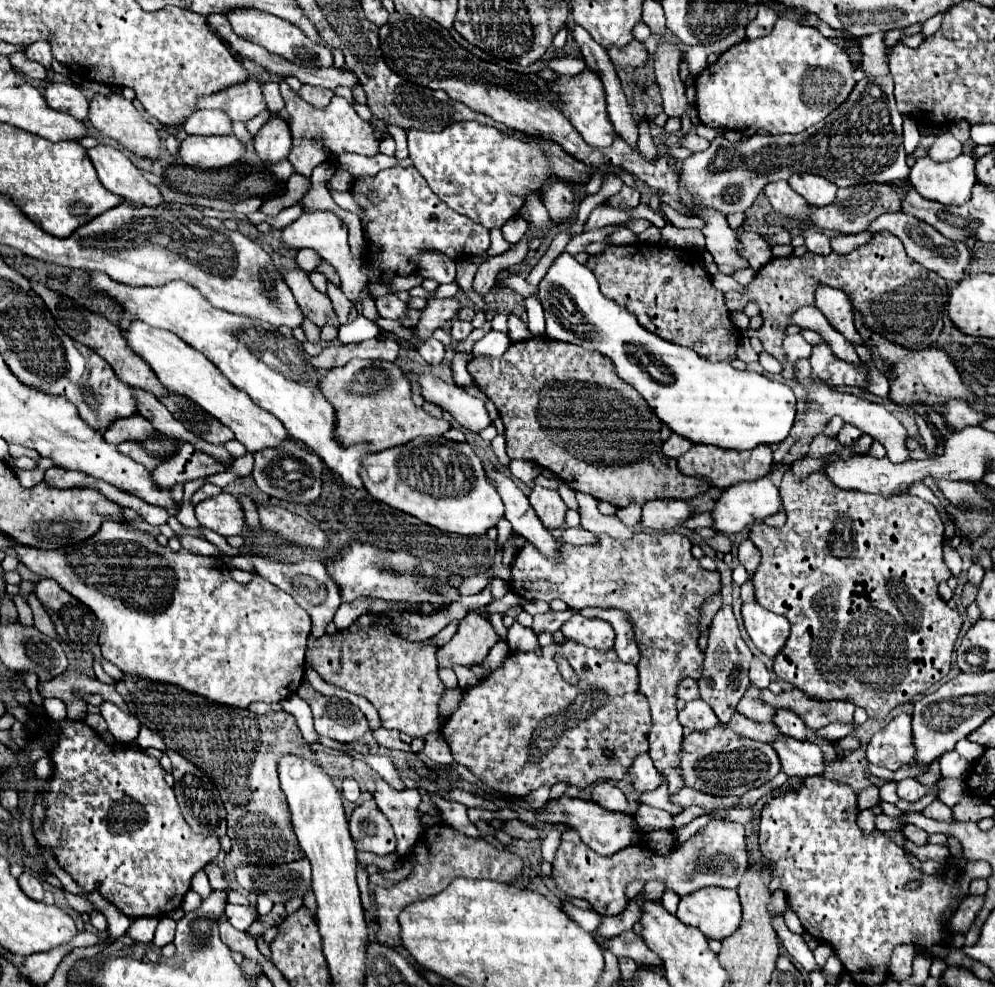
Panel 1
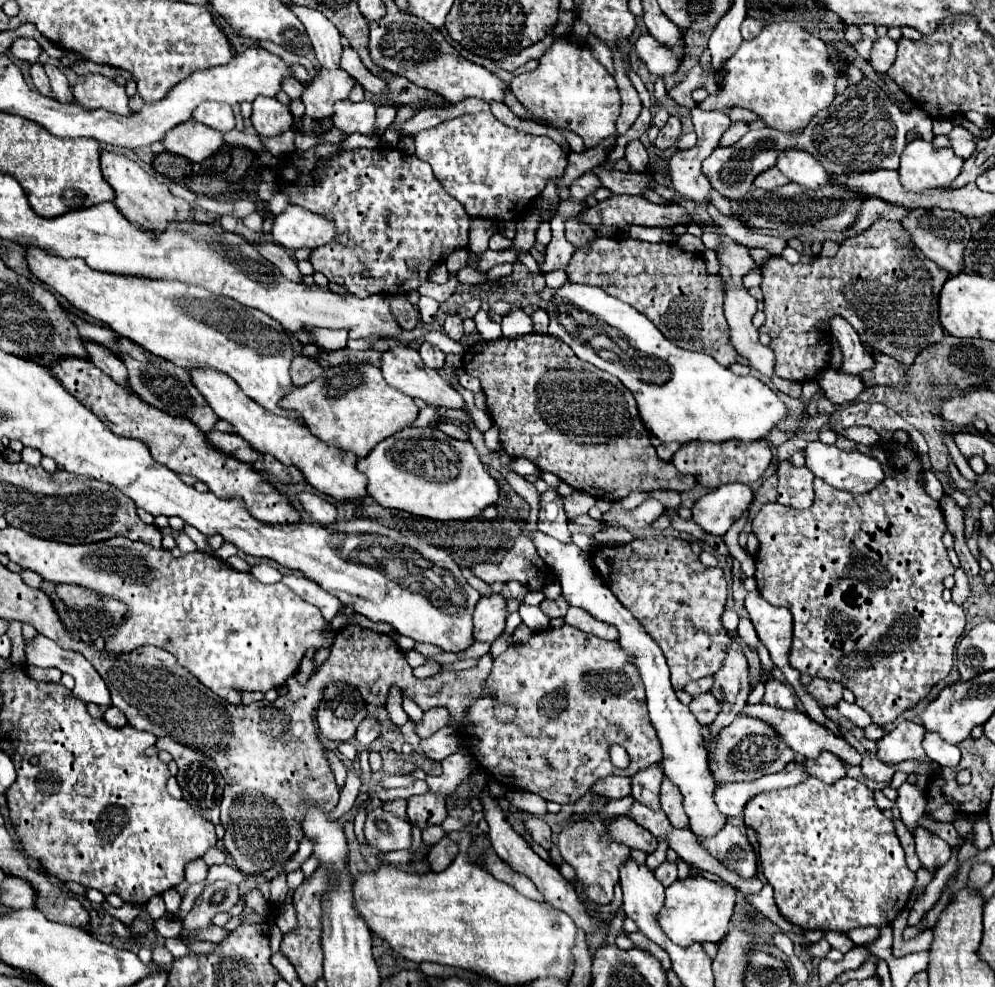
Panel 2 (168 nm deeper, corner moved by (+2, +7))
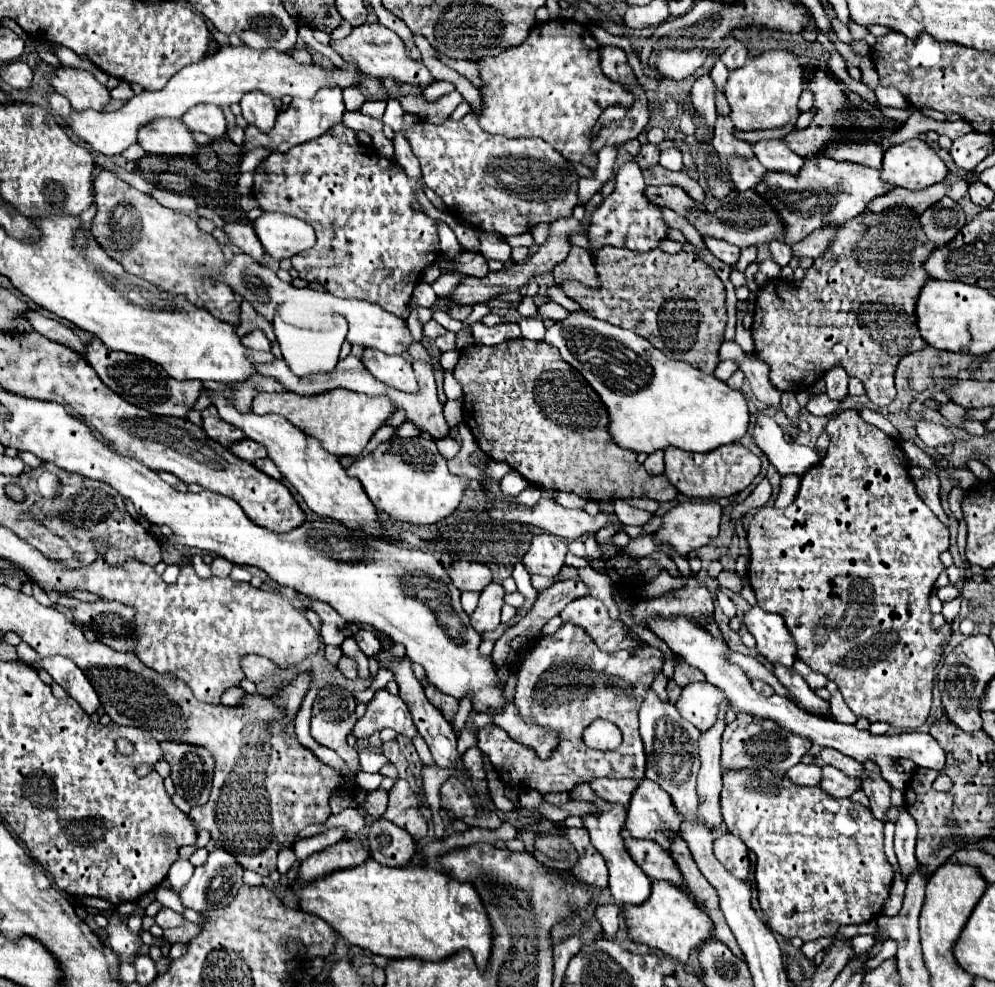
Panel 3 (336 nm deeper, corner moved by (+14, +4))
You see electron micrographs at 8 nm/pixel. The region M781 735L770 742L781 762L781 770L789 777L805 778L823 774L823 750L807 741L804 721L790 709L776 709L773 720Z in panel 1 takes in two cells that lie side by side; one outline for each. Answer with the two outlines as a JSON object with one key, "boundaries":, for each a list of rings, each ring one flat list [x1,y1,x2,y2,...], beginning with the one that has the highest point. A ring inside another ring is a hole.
{"boundaries":[[[776,709,773,723,780,729,781,735,784,737,794,738,799,742,807,742,807,727,804,725,804,721,790,709]],[[779,735,770,742,781,762,781,770,789,777,805,778,823,774,823,750,813,742,799,742]]]}

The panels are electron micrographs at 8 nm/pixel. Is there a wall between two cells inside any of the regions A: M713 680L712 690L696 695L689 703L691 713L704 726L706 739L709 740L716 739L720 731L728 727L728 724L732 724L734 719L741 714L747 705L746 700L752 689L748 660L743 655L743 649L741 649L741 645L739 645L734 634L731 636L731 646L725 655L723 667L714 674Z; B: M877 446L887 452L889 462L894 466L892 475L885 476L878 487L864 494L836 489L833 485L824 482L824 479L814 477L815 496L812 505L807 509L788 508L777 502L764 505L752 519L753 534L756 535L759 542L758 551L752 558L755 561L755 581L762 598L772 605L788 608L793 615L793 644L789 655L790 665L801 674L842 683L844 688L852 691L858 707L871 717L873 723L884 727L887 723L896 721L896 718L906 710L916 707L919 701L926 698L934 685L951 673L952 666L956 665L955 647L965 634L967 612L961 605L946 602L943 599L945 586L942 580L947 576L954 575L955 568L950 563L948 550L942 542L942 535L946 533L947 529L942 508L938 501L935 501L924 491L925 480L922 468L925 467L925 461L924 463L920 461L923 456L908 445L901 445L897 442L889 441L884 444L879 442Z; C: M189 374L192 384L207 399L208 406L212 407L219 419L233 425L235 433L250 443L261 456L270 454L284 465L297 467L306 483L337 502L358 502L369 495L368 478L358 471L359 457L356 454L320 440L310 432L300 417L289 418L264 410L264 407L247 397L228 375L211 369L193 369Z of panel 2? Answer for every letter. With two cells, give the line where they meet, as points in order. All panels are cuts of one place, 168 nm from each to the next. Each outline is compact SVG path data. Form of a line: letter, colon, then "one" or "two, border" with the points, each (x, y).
A: two, border (711, 690), (719, 703), (720, 711), (706, 729)
B: one
C: one

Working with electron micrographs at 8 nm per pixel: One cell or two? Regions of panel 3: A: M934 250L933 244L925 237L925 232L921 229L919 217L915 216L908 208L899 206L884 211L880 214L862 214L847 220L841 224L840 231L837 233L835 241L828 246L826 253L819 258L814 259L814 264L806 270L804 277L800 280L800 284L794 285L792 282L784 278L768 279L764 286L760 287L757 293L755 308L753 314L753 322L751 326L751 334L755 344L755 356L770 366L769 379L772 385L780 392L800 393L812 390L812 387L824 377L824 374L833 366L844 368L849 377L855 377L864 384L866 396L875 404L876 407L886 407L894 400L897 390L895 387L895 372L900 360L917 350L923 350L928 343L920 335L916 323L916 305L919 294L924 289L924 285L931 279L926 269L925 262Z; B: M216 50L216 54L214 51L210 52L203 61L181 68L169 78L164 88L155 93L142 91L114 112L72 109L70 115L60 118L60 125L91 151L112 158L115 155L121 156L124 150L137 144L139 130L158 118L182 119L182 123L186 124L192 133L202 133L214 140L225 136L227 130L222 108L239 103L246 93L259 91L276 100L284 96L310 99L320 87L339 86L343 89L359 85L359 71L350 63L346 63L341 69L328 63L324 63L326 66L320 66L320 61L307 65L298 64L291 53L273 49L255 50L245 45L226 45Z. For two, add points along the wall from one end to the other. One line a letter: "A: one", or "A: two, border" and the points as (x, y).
A: one
B: two, border (221, 108), (214, 104), (193, 105), (181, 116), (182, 118)

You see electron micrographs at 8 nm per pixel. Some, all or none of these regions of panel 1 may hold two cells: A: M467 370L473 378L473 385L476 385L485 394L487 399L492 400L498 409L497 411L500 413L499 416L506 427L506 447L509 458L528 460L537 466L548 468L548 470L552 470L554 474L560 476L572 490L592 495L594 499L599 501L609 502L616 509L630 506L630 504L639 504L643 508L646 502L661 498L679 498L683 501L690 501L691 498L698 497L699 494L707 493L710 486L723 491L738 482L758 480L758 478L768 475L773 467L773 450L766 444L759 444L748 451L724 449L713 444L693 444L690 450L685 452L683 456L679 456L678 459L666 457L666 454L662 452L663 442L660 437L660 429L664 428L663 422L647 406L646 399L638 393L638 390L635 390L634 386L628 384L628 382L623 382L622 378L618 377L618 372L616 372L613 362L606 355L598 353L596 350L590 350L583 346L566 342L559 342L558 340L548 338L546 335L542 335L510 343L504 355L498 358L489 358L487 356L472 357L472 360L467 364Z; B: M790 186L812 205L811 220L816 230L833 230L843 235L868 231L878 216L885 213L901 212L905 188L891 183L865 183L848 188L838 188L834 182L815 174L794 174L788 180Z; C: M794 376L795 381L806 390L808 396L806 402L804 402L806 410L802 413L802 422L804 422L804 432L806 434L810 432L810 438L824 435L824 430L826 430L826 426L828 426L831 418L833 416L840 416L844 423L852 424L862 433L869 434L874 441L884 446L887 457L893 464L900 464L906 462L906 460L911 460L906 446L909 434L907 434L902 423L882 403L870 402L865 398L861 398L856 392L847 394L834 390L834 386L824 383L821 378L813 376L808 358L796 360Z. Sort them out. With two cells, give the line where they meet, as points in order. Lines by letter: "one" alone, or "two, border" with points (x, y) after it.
A: two, border (677, 459), (677, 467), (683, 473), (702, 477), (711, 485)
B: two, border (838, 188), (832, 202), (828, 205), (813, 207)
C: one

